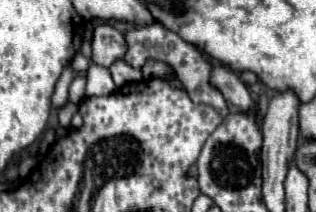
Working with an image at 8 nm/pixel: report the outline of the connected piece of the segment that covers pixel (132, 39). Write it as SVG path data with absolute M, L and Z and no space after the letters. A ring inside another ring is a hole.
M158 22L152 24L152 26L134 28L132 32L126 34L126 40L128 40L128 46L130 46L130 48L128 48L128 54L126 54L124 62L126 62L128 66L132 66L132 68L142 68L142 66L144 66L144 50L148 50L148 56L150 56L150 58L162 60L162 62L170 64L170 66L176 70L176 74L178 74L178 78L182 80L182 84L184 84L184 88L186 88L186 92L188 92L188 96L190 96L192 102L208 104L208 106L216 108L222 116L228 114L228 108L226 108L224 98L222 98L220 92L216 92L216 88L212 88L210 82L208 82L212 66L210 66L210 62L196 50L196 46L188 44L188 42L182 40L176 32L164 28L164 26L158 24Z

